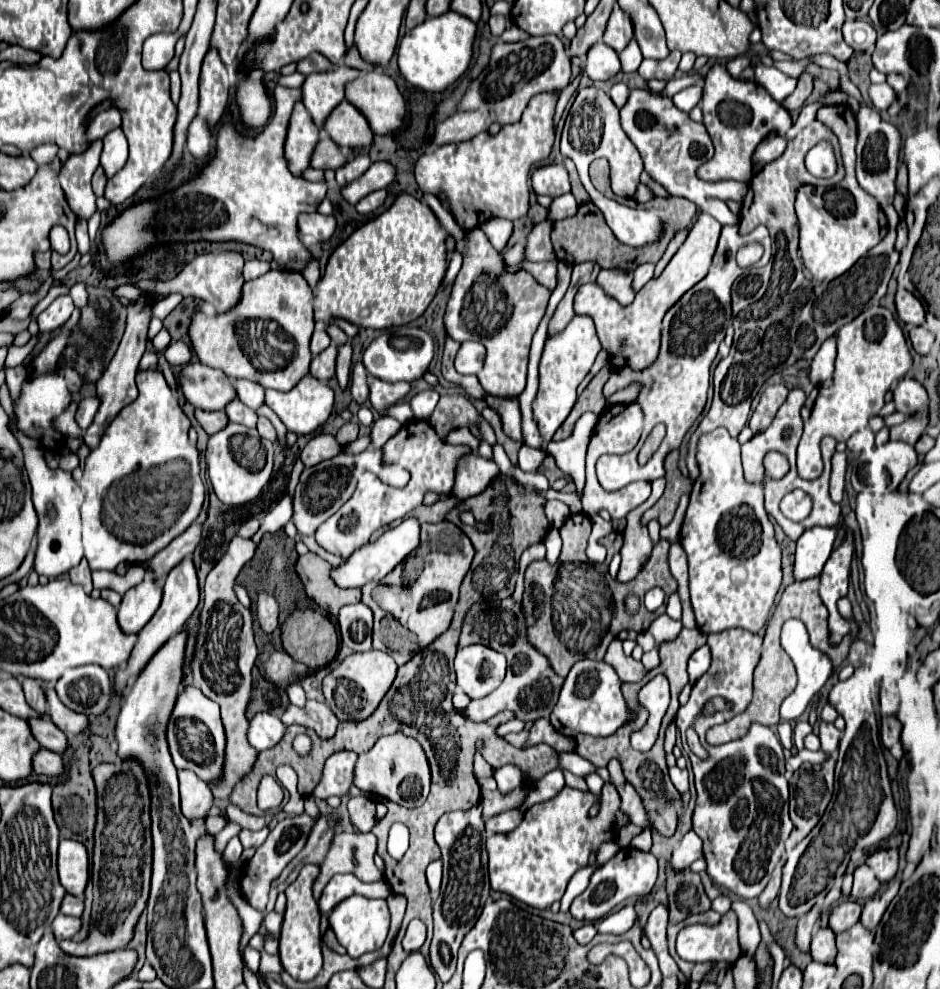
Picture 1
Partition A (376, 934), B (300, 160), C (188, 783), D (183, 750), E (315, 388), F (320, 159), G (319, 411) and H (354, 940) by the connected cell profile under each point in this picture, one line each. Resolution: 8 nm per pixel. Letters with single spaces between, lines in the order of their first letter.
A H
B
C
D
E G
F

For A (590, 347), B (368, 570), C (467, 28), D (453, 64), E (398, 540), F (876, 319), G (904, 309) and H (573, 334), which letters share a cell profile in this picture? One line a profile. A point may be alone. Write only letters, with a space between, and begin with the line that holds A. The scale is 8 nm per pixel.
A H
B E
C D
F
G

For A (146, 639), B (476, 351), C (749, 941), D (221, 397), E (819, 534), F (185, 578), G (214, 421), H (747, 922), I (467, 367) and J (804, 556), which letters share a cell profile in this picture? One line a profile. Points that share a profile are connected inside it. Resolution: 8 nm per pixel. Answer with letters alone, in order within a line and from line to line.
A F
B I
C H
D
E J
G

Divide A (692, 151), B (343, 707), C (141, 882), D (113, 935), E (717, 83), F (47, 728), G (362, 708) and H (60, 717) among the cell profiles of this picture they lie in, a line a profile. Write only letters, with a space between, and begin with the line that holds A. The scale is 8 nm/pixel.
A
B G
C D
E
F
H

